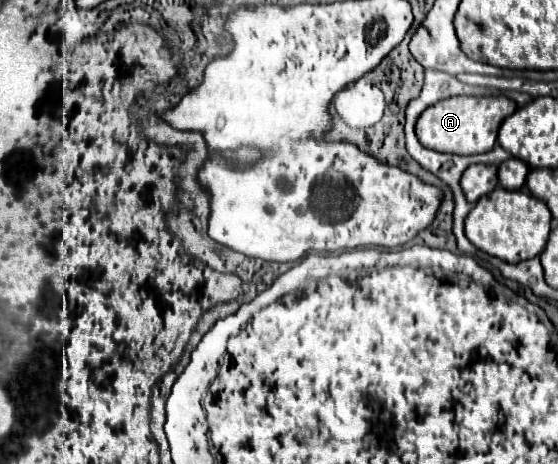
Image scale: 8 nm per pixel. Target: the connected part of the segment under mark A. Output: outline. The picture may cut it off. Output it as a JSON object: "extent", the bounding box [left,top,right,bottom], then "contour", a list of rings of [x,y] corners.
{"extent":[415,97,517,155],"contour":[[[449,97],[431,105],[417,119],[415,133],[423,147],[441,151],[441,153],[457,153],[457,155],[475,155],[487,153],[497,143],[497,131],[501,123],[513,115],[517,109],[515,101],[509,97]]]}

